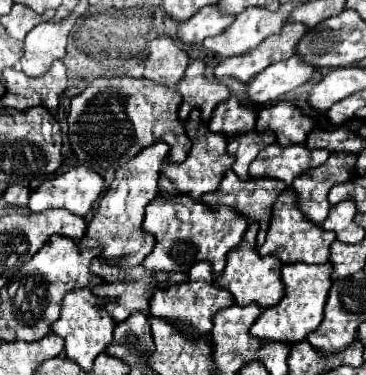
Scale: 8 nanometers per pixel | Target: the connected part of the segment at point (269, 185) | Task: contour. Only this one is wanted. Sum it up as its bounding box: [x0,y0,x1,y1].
[202,170,286,246]

